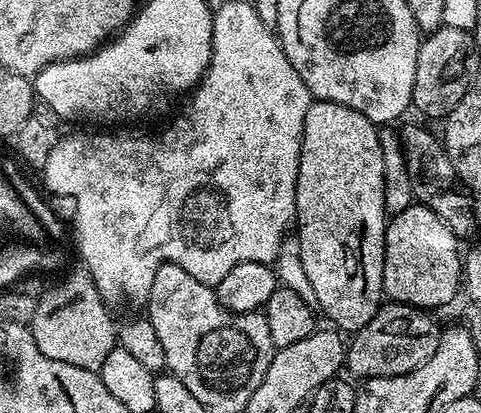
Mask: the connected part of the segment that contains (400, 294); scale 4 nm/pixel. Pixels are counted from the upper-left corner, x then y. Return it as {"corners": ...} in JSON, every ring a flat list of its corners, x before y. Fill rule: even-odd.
{"corners":[[412,202,409,207,400,212,394,213,388,219,387,233,385,234,385,262,383,263,383,291,392,301,401,304,411,304,414,308,424,310,438,310,443,304,461,291,461,251,459,252,460,241,433,214,431,208,424,204]]}

